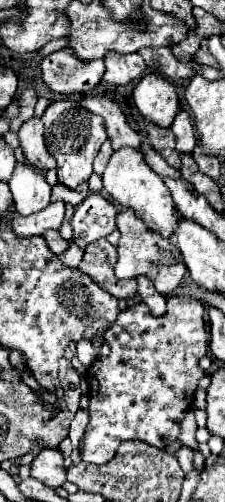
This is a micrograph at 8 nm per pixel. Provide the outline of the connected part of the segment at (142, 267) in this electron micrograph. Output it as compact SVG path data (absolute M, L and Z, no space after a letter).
M131 208L119 212L117 228L121 232L121 240L117 244L119 260L115 266L115 276L117 278L137 278L137 276L145 274L147 278L153 280L155 288L161 294L171 294L187 272L187 268L183 266L183 256L179 254L179 248L169 238L163 238L161 234L147 230L145 222L139 220Z

